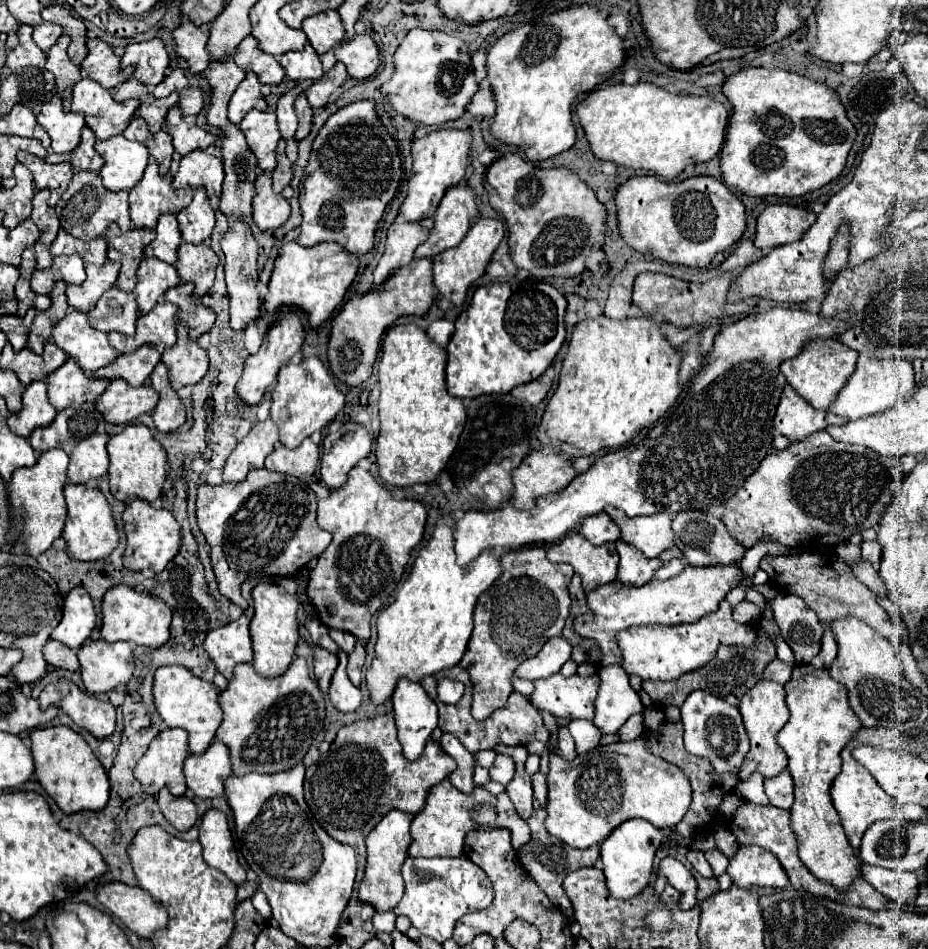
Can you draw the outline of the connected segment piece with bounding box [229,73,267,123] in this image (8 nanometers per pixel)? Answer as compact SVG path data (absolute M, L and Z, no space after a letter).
M247 73L247 77L241 81L241 85L237 87L237 91L231 97L229 103L229 119L233 123L239 123L251 109L259 109L259 111L267 111L267 103L259 93L259 79L257 75Z

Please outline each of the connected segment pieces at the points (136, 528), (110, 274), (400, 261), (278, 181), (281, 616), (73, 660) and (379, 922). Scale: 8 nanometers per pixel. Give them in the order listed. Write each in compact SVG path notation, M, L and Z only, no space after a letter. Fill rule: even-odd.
M131 499L123 513L123 529L125 529L125 551L123 551L123 567L127 571L153 571L161 573L167 563L177 555L181 547L181 529L175 517L165 509L153 509L141 499Z
M87 263L85 271L87 271L87 279L81 285L67 285L67 291L65 291L69 307L73 307L75 311L81 311L81 313L91 311L91 307L95 307L99 295L103 295L103 291L107 291L115 285L119 267L115 267L115 263L105 263L103 267L95 267L91 263Z
M395 219L387 231L385 253L379 259L379 265L373 271L373 285L381 285L387 277L391 277L399 267L405 267L413 261L413 253L419 243L427 239L429 231L419 223L407 223L403 219Z
M281 139L277 143L277 167L273 169L271 177L273 177L273 191L275 193L281 193L283 187L287 187L293 179L293 169L291 169L291 163L287 163L287 157L285 157L285 141Z
M257 583L253 587L253 605L255 605L255 615L251 619L249 631L251 631L251 641L253 641L253 669L261 677L279 677L287 671L295 657L295 647L299 641L299 625L295 619L297 613L297 597L285 593L279 585L275 583Z
M47 641L45 647L43 647L43 657L49 665L53 667L61 667L61 669L67 669L67 671L77 671L79 669L79 663L77 663L77 655L73 649L65 647L63 643L59 641Z
M385 911L385 913L375 913L373 917L373 925L375 925L375 931L385 931L385 933L393 933L395 931L395 919L397 915L393 911Z

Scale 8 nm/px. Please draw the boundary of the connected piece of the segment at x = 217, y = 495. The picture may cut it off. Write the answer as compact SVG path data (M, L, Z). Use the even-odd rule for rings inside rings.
M255 469L247 475L245 481L239 483L221 483L217 487L201 485L197 493L197 525L205 535L205 541L211 545L209 557L219 593L245 611L247 601L241 595L241 585L243 581L251 579L251 575L261 573L269 577L291 577L311 559L319 557L329 547L331 535L317 525L315 511L317 497L307 483L291 475L271 473L267 469Z

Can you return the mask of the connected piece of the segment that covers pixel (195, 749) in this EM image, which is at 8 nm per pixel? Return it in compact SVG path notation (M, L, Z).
M179 665L159 667L155 673L153 681L155 709L161 715L161 719L167 723L167 727L181 727L187 731L191 753L203 753L215 739L215 731L221 725L221 707L217 703L217 697L219 695L213 683L201 681L185 667Z

